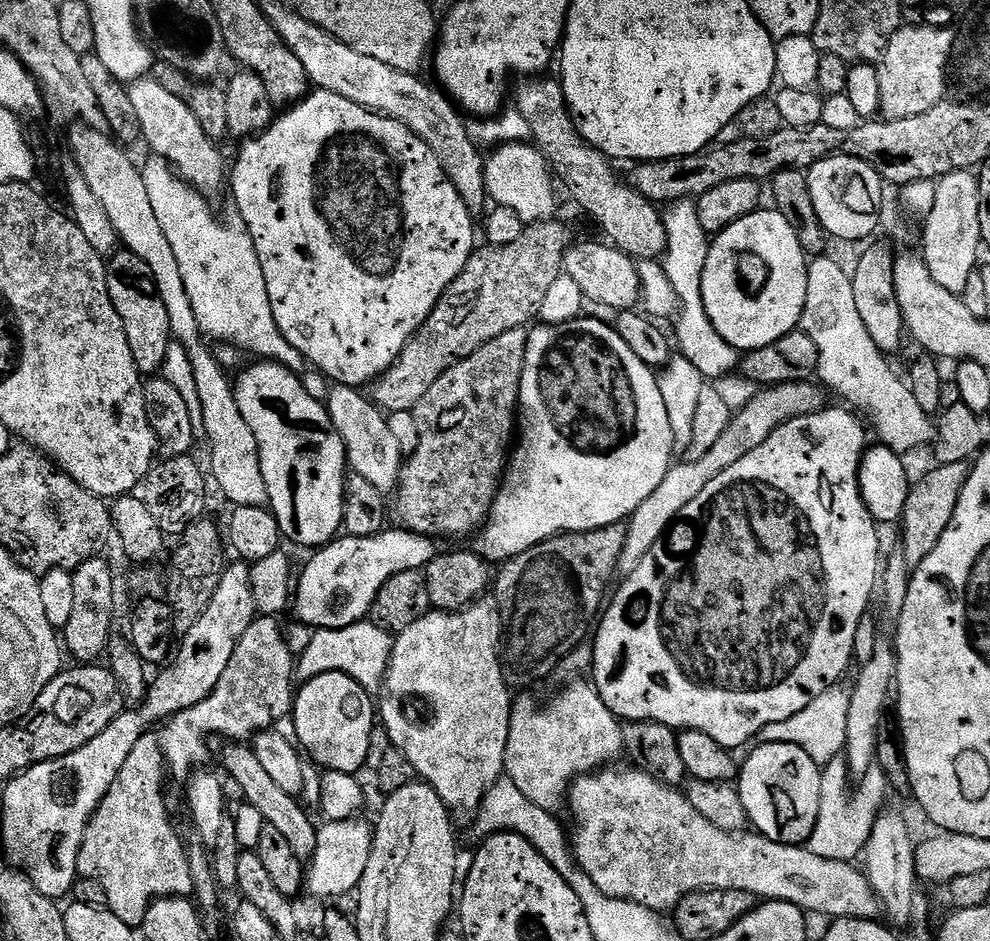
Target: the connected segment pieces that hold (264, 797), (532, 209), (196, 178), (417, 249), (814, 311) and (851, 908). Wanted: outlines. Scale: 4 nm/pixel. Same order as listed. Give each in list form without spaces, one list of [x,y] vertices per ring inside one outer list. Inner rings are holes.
[[[234,742],[226,747],[228,748],[224,754],[225,769],[223,771],[230,778],[234,778],[238,782],[238,786],[242,786],[246,804],[249,804],[254,811],[264,815],[262,818],[264,824],[274,826],[274,830],[282,833],[286,842],[290,842],[298,859],[302,862],[309,861],[316,845],[317,825],[312,824],[312,820],[306,812],[308,810],[293,793],[282,790],[282,786],[278,786],[278,782],[274,782],[274,778],[270,778],[269,772],[262,767],[262,762],[258,762],[255,747],[244,742]]]
[[[531,143],[501,144],[495,150],[489,151],[484,161],[484,178],[491,203],[514,210],[514,214],[518,214],[518,218],[522,218],[525,225],[539,224],[557,215],[557,185],[547,160],[540,149]]]
[[[156,78],[135,81],[128,93],[138,114],[143,143],[148,143],[155,155],[164,157],[173,172],[198,192],[211,194],[223,184],[225,187],[226,164],[224,168],[224,156],[216,149],[219,148],[217,141],[211,140],[206,130],[202,130],[198,118],[194,118],[194,110],[190,110],[182,98],[170,94],[170,90]]]
[[[323,90],[309,91],[300,103],[281,112],[284,113],[281,116],[279,113],[265,132],[239,145],[236,165],[233,168],[231,165],[230,188],[232,184],[232,196],[240,211],[238,220],[254,242],[254,250],[262,266],[262,278],[266,278],[266,294],[270,294],[270,310],[274,310],[274,322],[278,330],[282,330],[286,342],[290,342],[290,346],[301,352],[309,365],[329,381],[360,390],[390,370],[392,363],[404,353],[412,335],[424,325],[426,318],[430,318],[434,306],[452,285],[454,278],[462,274],[466,262],[477,247],[478,228],[472,225],[473,213],[469,212],[458,190],[454,190],[450,178],[446,178],[438,158],[434,158],[434,150],[430,150],[430,146],[426,146],[426,142],[416,137],[406,125],[366,110],[350,102],[350,98],[342,98],[342,94]]]
[[[820,256],[817,258],[817,260],[813,259],[811,261],[811,263],[809,263],[809,266],[808,266],[808,289],[806,290],[806,306],[804,307],[804,313],[802,314],[802,318],[800,319],[800,322],[799,322],[799,327],[802,329],[803,332],[805,332],[806,334],[810,334],[810,338],[814,338],[814,346],[818,346],[818,380],[819,380],[819,383],[821,385],[823,385],[823,387],[825,389],[828,389],[828,390],[831,390],[831,388],[833,388],[834,391],[837,392],[838,395],[841,396],[842,399],[844,400],[849,400],[848,401],[844,401],[844,402],[847,402],[849,405],[851,405],[851,407],[853,409],[856,409],[856,410],[859,410],[861,413],[864,413],[866,412],[871,418],[872,418],[872,424],[871,424],[871,427],[874,429],[874,432],[875,432],[875,428],[876,427],[876,432],[878,435],[880,435],[880,438],[878,438],[879,440],[879,443],[881,445],[884,445],[886,447],[889,447],[890,450],[894,451],[894,452],[897,452],[899,454],[907,454],[906,452],[912,452],[915,450],[915,448],[920,448],[923,446],[923,444],[928,444],[928,445],[931,445],[933,443],[933,440],[934,440],[934,420],[933,420],[933,417],[931,415],[929,415],[929,413],[927,412],[924,412],[922,410],[922,406],[918,406],[918,401],[915,400],[914,398],[914,394],[910,391],[910,389],[908,388],[908,385],[907,383],[905,383],[905,381],[903,379],[900,379],[900,380],[896,380],[896,376],[894,373],[892,373],[892,368],[890,365],[888,365],[888,360],[889,360],[889,357],[887,355],[885,355],[885,353],[881,352],[880,351],[880,348],[879,346],[874,342],[874,338],[870,338],[870,330],[866,330],[866,322],[862,322],[862,314],[858,314],[858,302],[854,302],[854,286],[852,285],[852,278],[851,278],[851,275],[849,275],[849,273],[846,271],[846,268],[845,268],[845,272],[844,272],[844,268],[842,265],[839,264],[838,261],[836,260],[831,260],[830,257],[828,256]]]
[[[608,766],[603,770],[590,772],[587,776],[578,777],[578,779],[572,781],[571,789],[566,797],[567,807],[572,807],[572,820],[576,823],[576,829],[570,832],[572,855],[576,865],[587,874],[590,882],[594,882],[594,886],[598,886],[598,890],[602,890],[602,894],[613,896],[619,900],[629,900],[638,906],[646,906],[650,910],[661,914],[667,913],[667,908],[668,911],[675,909],[677,902],[683,896],[688,896],[692,892],[701,892],[702,890],[713,888],[714,890],[746,890],[750,895],[759,898],[761,901],[781,900],[782,902],[790,902],[794,906],[803,908],[805,913],[812,914],[812,912],[817,912],[820,916],[828,916],[827,918],[876,920],[881,915],[882,909],[880,900],[876,897],[876,891],[870,886],[868,877],[864,875],[863,871],[855,863],[847,860],[818,858],[818,854],[814,854],[806,846],[779,844],[773,840],[767,840],[766,837],[759,834],[753,834],[748,830],[743,832],[727,832],[722,830],[710,822],[706,822],[706,818],[702,818],[702,814],[698,814],[698,810],[694,810],[694,806],[690,806],[687,795],[679,787],[665,784],[663,780],[657,778],[653,773],[641,770],[635,766],[627,766],[628,768],[616,767],[620,766]]]

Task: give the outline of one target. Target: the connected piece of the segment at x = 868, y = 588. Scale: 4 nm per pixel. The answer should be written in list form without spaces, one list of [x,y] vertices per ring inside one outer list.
[[[825,406],[819,412],[799,416],[782,426],[778,426],[778,430],[774,430],[774,434],[770,434],[770,438],[766,438],[766,442],[762,442],[762,446],[750,450],[750,454],[746,454],[746,458],[742,458],[739,462],[734,462],[734,466],[730,466],[730,470],[722,470],[722,474],[718,474],[718,478],[714,478],[714,482],[710,482],[710,486],[706,486],[706,490],[702,490],[702,494],[698,494],[698,498],[694,498],[694,502],[690,502],[690,506],[686,506],[686,510],[682,510],[682,514],[676,517],[676,521],[668,527],[664,537],[653,546],[650,554],[646,554],[646,558],[642,558],[642,562],[638,562],[638,570],[627,573],[623,577],[624,585],[617,590],[616,597],[614,597],[614,592],[611,597],[611,600],[613,599],[612,605],[610,605],[610,600],[610,603],[603,609],[602,615],[599,617],[598,625],[600,624],[600,629],[596,632],[596,640],[593,639],[591,641],[592,670],[590,673],[590,680],[596,689],[596,693],[600,695],[602,702],[606,702],[606,706],[621,721],[653,720],[673,730],[693,728],[702,734],[710,734],[710,738],[714,738],[714,742],[718,742],[722,747],[729,750],[737,750],[736,748],[742,747],[743,744],[749,743],[748,745],[751,745],[759,737],[760,731],[766,726],[774,726],[774,722],[786,722],[786,718],[794,718],[794,714],[806,710],[806,706],[810,706],[810,702],[814,702],[814,698],[818,698],[818,694],[826,694],[826,690],[837,687],[843,681],[840,679],[843,678],[844,671],[847,670],[848,664],[851,665],[853,663],[854,634],[857,633],[858,622],[861,621],[864,612],[873,603],[876,577],[882,567],[880,536],[876,533],[878,524],[874,521],[873,513],[861,496],[859,484],[860,462],[865,454],[866,445],[869,443],[869,429],[866,424],[866,429],[864,429],[863,422],[859,420],[861,417],[855,411],[849,410],[847,407],[844,408]]]

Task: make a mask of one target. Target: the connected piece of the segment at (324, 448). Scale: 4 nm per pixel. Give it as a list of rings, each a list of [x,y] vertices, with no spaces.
[[[256,362],[253,368],[246,368],[234,380],[236,401],[258,442],[262,478],[266,478],[268,491],[267,507],[274,514],[285,541],[293,540],[307,550],[319,550],[337,539],[344,526],[344,482],[349,467],[342,434],[338,434],[325,401],[311,397],[301,377],[292,369],[275,362]]]

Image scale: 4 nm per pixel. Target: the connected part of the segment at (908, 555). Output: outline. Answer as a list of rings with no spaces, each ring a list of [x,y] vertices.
[[[969,461],[936,464],[908,490],[905,510],[902,517],[904,524],[904,553],[902,559],[909,569],[916,569],[938,546],[938,538],[946,534],[946,526],[950,526],[950,518],[954,518],[954,510],[958,506],[958,498],[962,498],[962,486],[966,486],[970,471]]]

